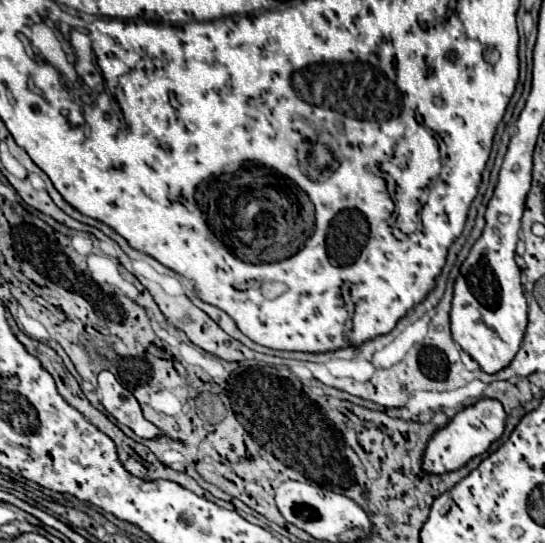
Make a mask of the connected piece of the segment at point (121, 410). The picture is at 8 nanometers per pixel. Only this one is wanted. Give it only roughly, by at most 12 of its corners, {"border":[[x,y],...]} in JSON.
{"border":[[106,370],[96,396],[110,416],[140,438],[162,430],[142,416],[136,398]]}

